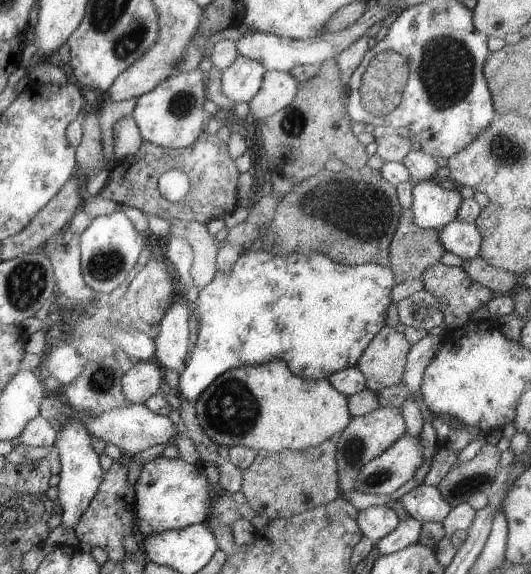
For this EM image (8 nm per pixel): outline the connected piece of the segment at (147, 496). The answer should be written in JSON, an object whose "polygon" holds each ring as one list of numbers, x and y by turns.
{"polygon":[[161,456,142,466,133,484,134,529,138,538,205,522,211,511,213,493,209,492,207,479,199,472,198,467,198,464,190,465,182,459]]}

